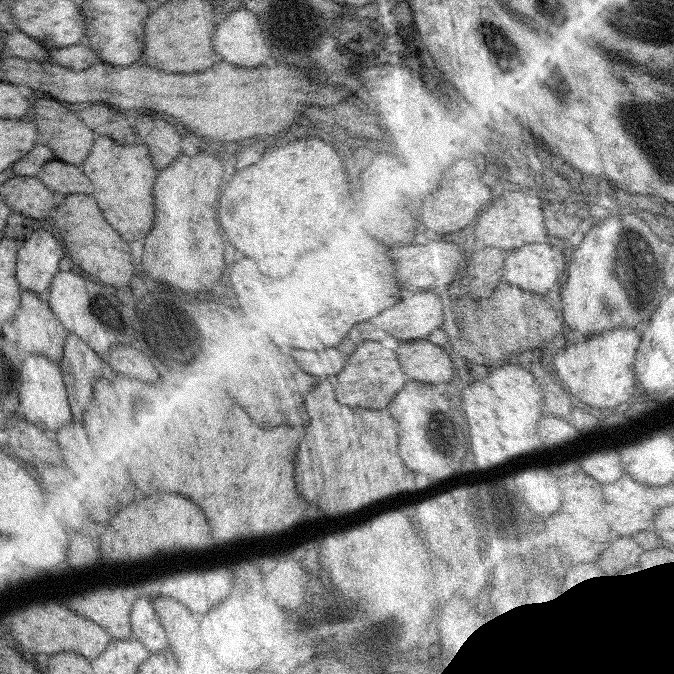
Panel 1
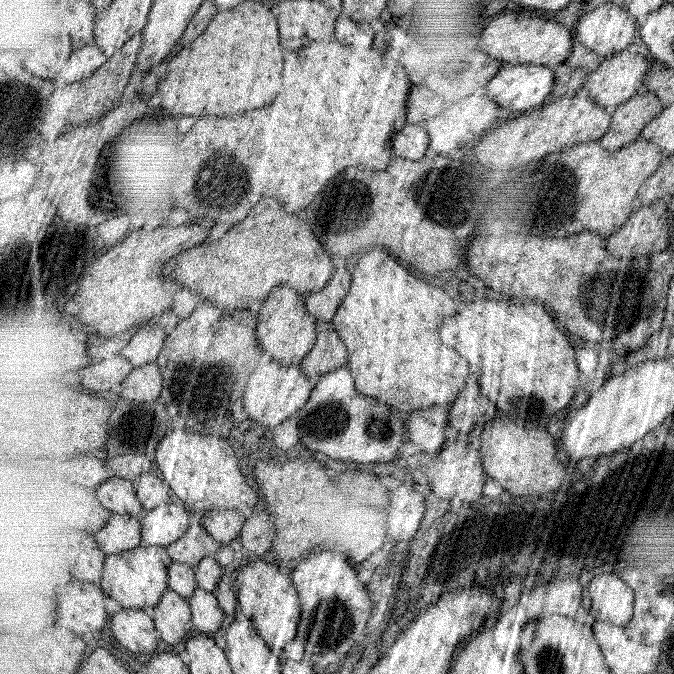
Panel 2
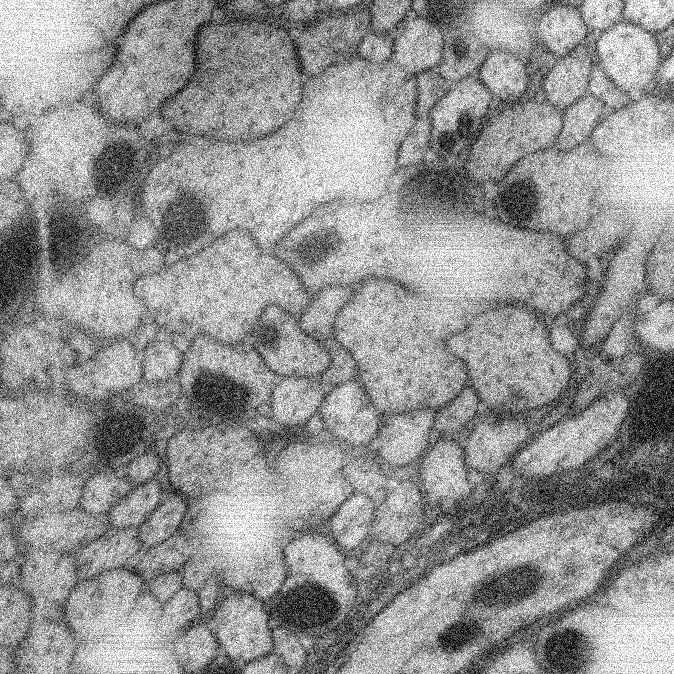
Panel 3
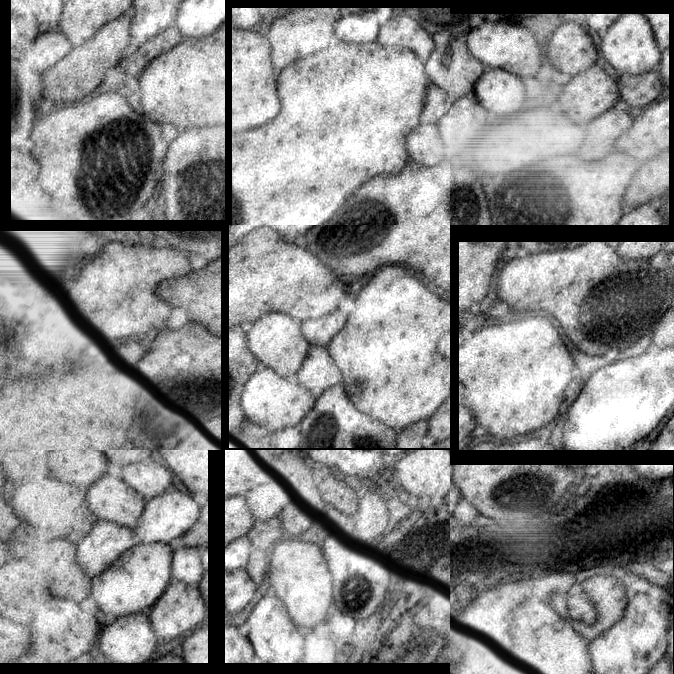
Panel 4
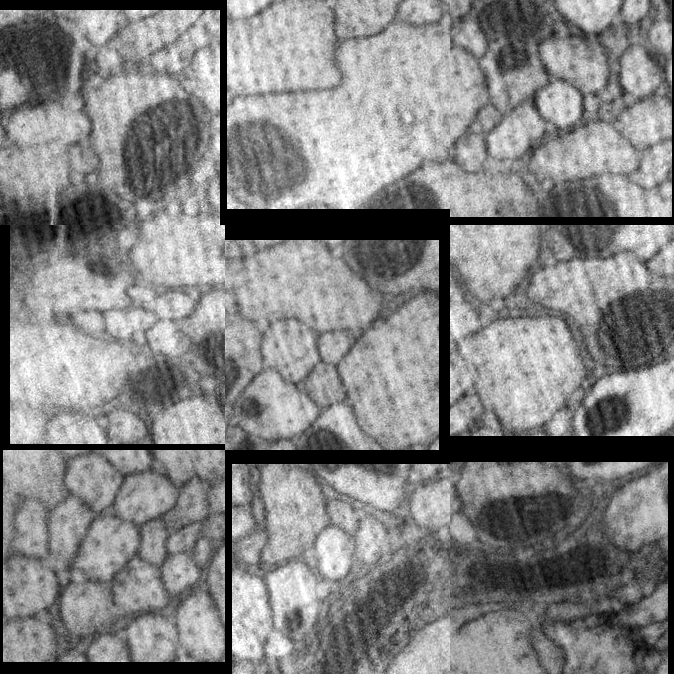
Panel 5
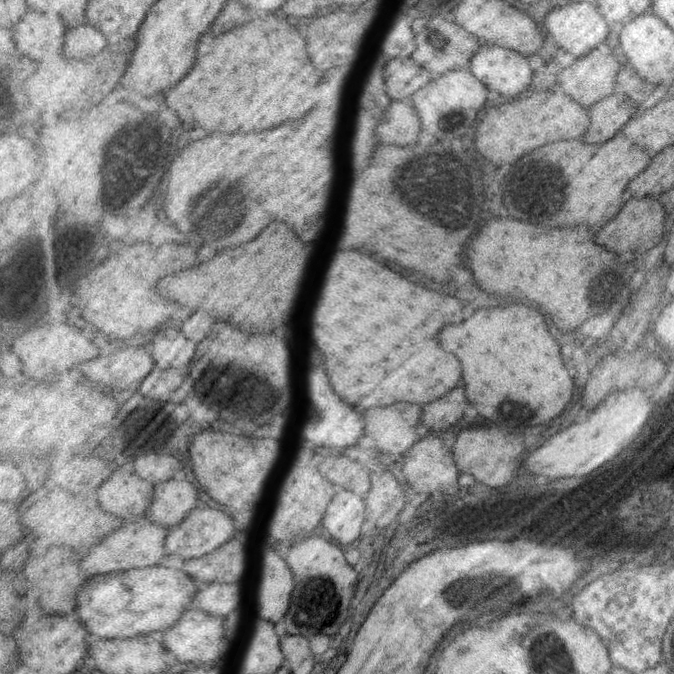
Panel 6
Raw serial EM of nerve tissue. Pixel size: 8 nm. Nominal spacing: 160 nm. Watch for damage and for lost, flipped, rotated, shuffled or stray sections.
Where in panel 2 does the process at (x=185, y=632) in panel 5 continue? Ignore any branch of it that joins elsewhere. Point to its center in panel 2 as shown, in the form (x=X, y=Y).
(x=256, y=666)

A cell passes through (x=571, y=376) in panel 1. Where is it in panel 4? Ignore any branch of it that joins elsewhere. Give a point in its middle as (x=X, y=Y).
(x=299, y=572)

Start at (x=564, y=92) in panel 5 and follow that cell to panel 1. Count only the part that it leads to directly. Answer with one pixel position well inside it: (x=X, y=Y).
(x=38, y=258)

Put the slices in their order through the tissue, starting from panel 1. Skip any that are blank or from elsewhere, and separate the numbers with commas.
1, 3, 6, 2, 4, 5

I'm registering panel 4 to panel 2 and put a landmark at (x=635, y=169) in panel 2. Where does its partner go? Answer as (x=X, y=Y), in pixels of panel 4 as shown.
(x=609, y=182)

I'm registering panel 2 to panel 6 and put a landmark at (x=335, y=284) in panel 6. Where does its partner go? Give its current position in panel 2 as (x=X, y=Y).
(x=359, y=281)

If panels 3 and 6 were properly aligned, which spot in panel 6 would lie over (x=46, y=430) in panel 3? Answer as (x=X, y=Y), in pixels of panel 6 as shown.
(x=55, y=415)

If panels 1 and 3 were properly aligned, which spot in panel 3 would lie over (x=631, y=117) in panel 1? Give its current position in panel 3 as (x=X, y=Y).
(x=429, y=673)

